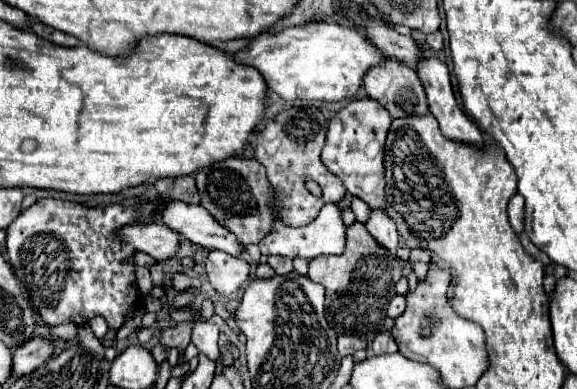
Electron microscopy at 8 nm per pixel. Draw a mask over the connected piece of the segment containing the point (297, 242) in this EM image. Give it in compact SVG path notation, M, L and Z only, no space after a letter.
M272 192L272 198L270 198L270 208L272 208L272 214L274 214L274 224L272 224L272 230L260 240L260 252L264 256L270 256L270 254L280 254L280 256L288 256L288 258L296 258L296 256L302 256L306 260L312 260L316 256L328 256L328 254L342 254L344 250L344 236L346 236L346 226L342 224L342 218L340 218L340 208L336 204L324 204L320 214L306 226L300 226L300 228L294 228L294 226L288 226L282 222L280 218L280 208L278 208L278 196L276 192Z

